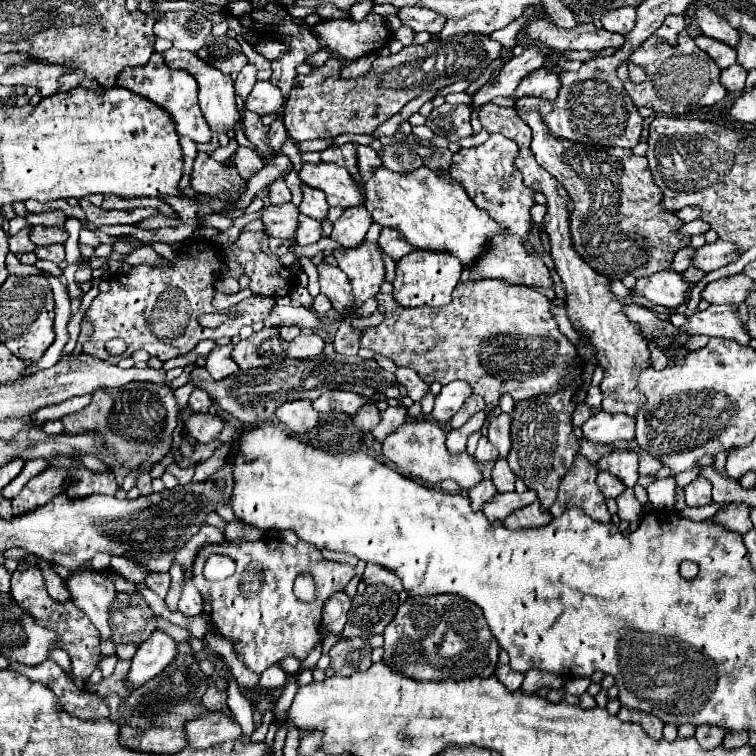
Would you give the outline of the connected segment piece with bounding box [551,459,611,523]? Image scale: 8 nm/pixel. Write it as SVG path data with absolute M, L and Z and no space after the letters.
M575 459L571 471L565 475L565 479L561 479L551 515L559 517L565 509L579 507L595 521L611 521L611 515L605 507L605 497L595 483L597 473L599 469L587 459Z

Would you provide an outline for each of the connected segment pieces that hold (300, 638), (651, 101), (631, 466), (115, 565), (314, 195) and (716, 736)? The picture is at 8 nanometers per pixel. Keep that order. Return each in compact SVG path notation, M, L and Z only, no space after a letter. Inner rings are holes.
M277 537L259 539L259 541L231 541L227 545L205 545L199 549L195 563L193 563L193 583L199 589L201 597L209 599L209 603L211 603L211 623L213 623L215 631L219 631L225 639L229 639L233 643L237 657L247 665L247 669L251 669L257 675L261 675L269 665L279 663L287 655L293 655L299 661L303 661L309 655L309 651L321 641L319 627L321 627L323 601L327 597L331 597L333 593L343 591L353 575L355 575L353 565L327 561L321 555L321 551L317 551L313 545L309 545L305 541L299 541L297 545L287 545ZM213 553L229 555L237 563L237 571L225 581L209 581L203 575L203 565L207 561L207 557ZM303 571L309 571L315 577L317 597L311 603L297 601L293 595L293 581L295 581L297 573L303 573Z
M681 31L675 45L667 43L661 37L651 35L637 51L633 51L629 61L625 61L617 67L617 77L623 81L625 91L633 99L633 103L637 107L641 107L641 105L651 107L657 113L665 113L665 115L685 115L689 111L713 105L719 99L723 99L727 91L719 83L719 73L721 73L721 69L713 63L713 59L705 51L701 51L695 45L695 41L687 35L687 31ZM627 63L645 67L647 79L639 85L631 83L627 79Z
M613 451L611 455L603 457L599 461L599 469L607 471L615 477L619 477L627 487L633 487L637 483L637 455L633 451Z
M121 555L111 557L111 569L117 571L119 575L123 575L125 579L133 581L133 583L141 583L147 577L147 571L141 563L137 565L137 561L133 561L129 557L121 557Z
M305 183L301 185L301 189L303 189L303 201L299 205L299 211L303 215L309 215L309 217L317 219L317 221L325 219L327 209L329 209L329 205L325 201L325 193L317 191L315 187L305 187Z
M699 725L695 739L699 741L699 745L703 749L713 749L719 747L725 739L725 731L721 731L721 727L713 727L713 725Z

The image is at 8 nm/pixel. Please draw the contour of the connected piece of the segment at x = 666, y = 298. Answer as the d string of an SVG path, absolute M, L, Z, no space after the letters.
M671 269L653 273L651 277L637 279L635 287L631 289L633 295L645 297L655 305L665 305L671 309L685 303L687 291L689 291L689 283L681 277L681 273L675 273Z

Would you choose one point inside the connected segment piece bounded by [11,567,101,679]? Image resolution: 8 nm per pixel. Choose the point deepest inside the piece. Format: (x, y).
(75, 634)

